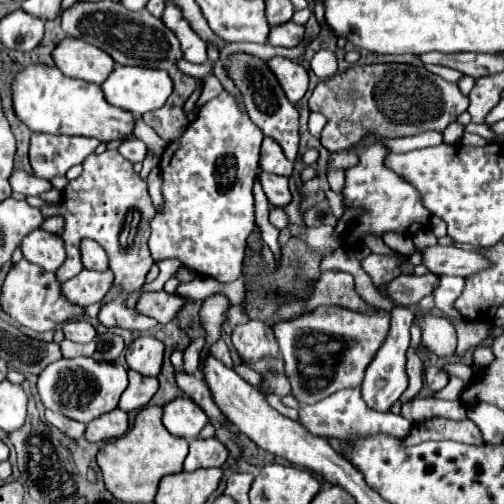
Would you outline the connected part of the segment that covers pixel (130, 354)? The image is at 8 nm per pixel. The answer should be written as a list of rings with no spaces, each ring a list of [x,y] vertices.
[[[141,335],[125,351],[125,361],[129,369],[135,369],[147,377],[157,377],[163,363],[163,343],[151,335]]]

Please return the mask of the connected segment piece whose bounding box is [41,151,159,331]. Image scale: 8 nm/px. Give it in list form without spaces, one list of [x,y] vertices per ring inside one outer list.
[[[105,151],[101,155],[93,153],[83,161],[81,177],[75,181],[69,181],[69,185],[65,187],[63,203],[57,207],[55,205],[43,207],[41,211],[45,217],[61,215],[65,219],[65,233],[61,237],[65,241],[67,259],[63,267],[57,271],[59,281],[67,281],[80,273],[84,267],[79,245],[85,237],[95,239],[99,245],[103,245],[103,249],[109,255],[109,267],[115,273],[115,283],[123,287],[123,295],[107,303],[101,309],[99,321],[107,327],[117,325],[117,327],[125,327],[131,331],[155,329],[159,325],[155,323],[155,319],[140,315],[137,311],[127,309],[123,305],[125,295],[129,291],[139,289],[145,283],[145,275],[149,273],[153,265],[151,251],[147,247],[147,239],[149,239],[149,223],[155,215],[155,207],[147,193],[147,181],[141,179],[133,171],[133,165],[127,159],[123,159],[119,151]]]

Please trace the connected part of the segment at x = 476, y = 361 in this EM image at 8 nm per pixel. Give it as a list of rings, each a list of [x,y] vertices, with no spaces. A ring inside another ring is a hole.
[[[485,346],[476,347],[473,353],[473,365],[486,367],[492,363],[494,355],[491,348]]]

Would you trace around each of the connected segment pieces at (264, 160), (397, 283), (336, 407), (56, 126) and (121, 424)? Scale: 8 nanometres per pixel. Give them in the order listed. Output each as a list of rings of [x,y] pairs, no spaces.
[[[269,137],[263,141],[263,147],[261,147],[261,167],[263,167],[263,171],[275,173],[275,175],[285,175],[285,177],[291,177],[291,173],[293,173],[293,163],[287,161],[281,147],[275,141],[271,141]]]
[[[427,273],[423,277],[399,275],[387,285],[387,297],[401,305],[417,305],[423,297],[433,295],[437,285],[439,277],[435,277],[435,273]]]
[[[351,387],[351,389],[343,389],[315,405],[301,405],[299,409],[299,419],[301,423],[319,437],[337,437],[337,439],[347,439],[347,435],[351,435],[351,439],[359,439],[359,435],[375,435],[383,432],[399,439],[404,439],[409,435],[412,424],[409,423],[401,415],[392,412],[384,413],[384,416],[377,411],[371,411],[361,397],[361,387]]]
[[[27,65],[11,81],[11,97],[15,115],[31,129],[51,135],[85,135],[97,137],[105,143],[121,139],[133,131],[135,117],[129,111],[113,107],[105,101],[99,85],[81,79],[65,77],[51,65]]]
[[[113,409],[107,415],[101,415],[97,419],[93,419],[87,425],[85,431],[85,439],[87,441],[109,441],[115,437],[121,437],[127,431],[129,423],[127,423],[127,413],[123,409]]]

